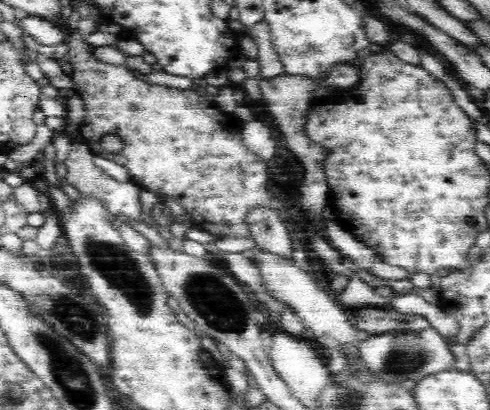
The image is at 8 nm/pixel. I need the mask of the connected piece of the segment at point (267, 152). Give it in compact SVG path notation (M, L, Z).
M257 120L244 123L242 143L250 151L254 151L254 154L260 155L260 158L266 163L275 157L276 148L279 147L279 144L272 137L272 131L264 123Z

